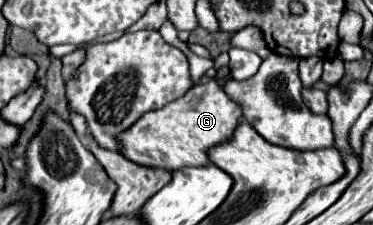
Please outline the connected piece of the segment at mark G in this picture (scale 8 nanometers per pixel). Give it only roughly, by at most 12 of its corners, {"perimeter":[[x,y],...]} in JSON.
{"perimeter":[[216,79],[142,115],[122,155],[170,171],[210,163],[240,105]]}

